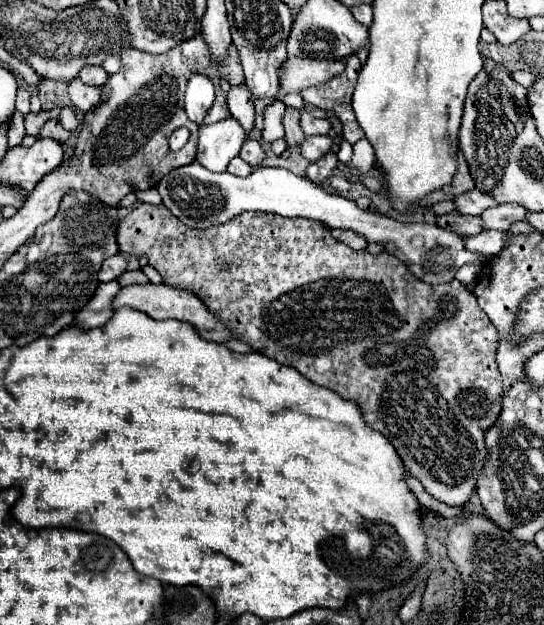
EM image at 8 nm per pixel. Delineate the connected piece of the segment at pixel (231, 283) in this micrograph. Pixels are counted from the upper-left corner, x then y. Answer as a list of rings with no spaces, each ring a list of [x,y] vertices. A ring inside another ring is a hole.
[[[139,203],[119,223],[117,243],[119,243],[121,253],[129,253],[137,259],[145,255],[149,259],[149,265],[159,271],[165,285],[195,293],[203,301],[207,311],[213,313],[225,327],[229,327],[237,339],[249,343],[253,351],[263,353],[265,357],[271,357],[271,359],[279,361],[281,365],[295,367],[309,381],[315,381],[317,385],[327,387],[345,399],[357,401],[363,409],[363,417],[365,417],[367,425],[373,427],[375,431],[383,433],[393,443],[393,447],[397,449],[399,457],[403,459],[407,471],[421,481],[421,485],[425,487],[425,491],[431,497],[435,497],[437,501],[441,501],[449,507],[461,507],[471,497],[471,493],[475,491],[477,477],[483,469],[485,455],[487,455],[485,439],[483,439],[485,431],[499,417],[499,411],[495,411],[495,407],[501,403],[503,383],[501,383],[501,373],[499,373],[497,361],[495,361],[495,353],[499,347],[499,333],[497,333],[495,325],[489,321],[489,317],[485,317],[485,313],[477,305],[477,299],[473,297],[473,293],[465,285],[461,285],[457,279],[453,279],[451,283],[445,283],[445,285],[425,285],[423,281],[417,281],[417,277],[413,277],[413,273],[409,273],[409,269],[405,269],[403,261],[399,261],[391,253],[383,251],[379,255],[373,255],[365,249],[353,251],[349,245],[333,239],[331,229],[327,229],[321,221],[299,219],[299,217],[297,219],[277,217],[271,213],[243,213],[241,217],[235,217],[233,221],[229,221],[225,225],[215,225],[213,229],[201,231],[201,229],[189,229],[189,227],[181,225],[181,221],[177,221],[177,217],[173,217],[169,213],[169,209],[165,209],[163,203],[159,203],[159,205]]]

